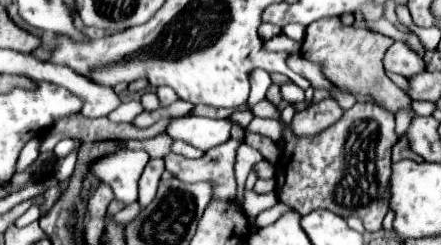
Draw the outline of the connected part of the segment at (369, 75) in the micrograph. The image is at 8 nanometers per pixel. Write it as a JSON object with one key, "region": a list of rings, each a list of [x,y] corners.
{"region":[[[324,17],[306,27],[300,55],[312,63],[322,65],[322,73],[332,81],[332,85],[352,93],[358,103],[374,103],[396,115],[400,109],[410,109],[412,99],[390,81],[382,67],[382,57],[392,43],[394,41],[386,35],[374,33],[370,29],[346,27],[338,17]]]}

